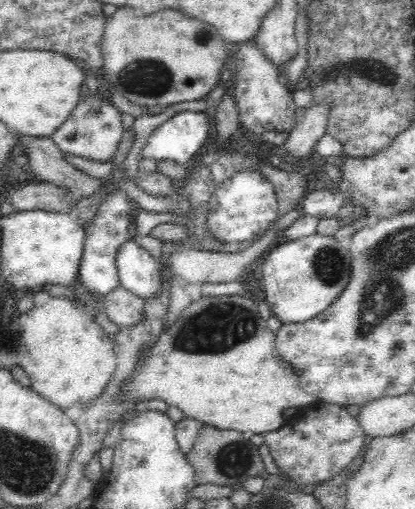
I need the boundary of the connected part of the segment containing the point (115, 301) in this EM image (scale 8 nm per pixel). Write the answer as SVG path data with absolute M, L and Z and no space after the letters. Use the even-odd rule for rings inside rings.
M120 284L106 294L103 301L108 318L119 327L132 326L142 318L144 299Z

